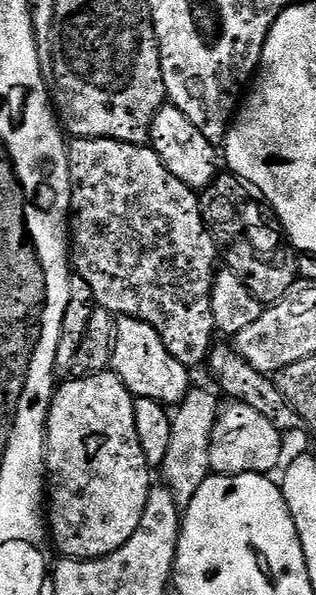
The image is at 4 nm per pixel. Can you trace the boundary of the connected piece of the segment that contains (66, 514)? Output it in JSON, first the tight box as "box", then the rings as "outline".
{"box":[44,372,154,560],"outline":[[[96,372],[92,376],[77,375],[76,380],[68,378],[64,384],[55,389],[52,394],[52,404],[48,407],[48,427],[44,433],[44,467],[46,469],[46,528],[50,533],[51,543],[61,553],[61,557],[70,560],[98,560],[126,546],[130,542],[130,534],[138,530],[138,522],[142,522],[142,514],[146,510],[146,498],[148,492],[154,487],[152,480],[153,469],[146,462],[146,454],[142,454],[142,446],[138,442],[138,430],[134,426],[134,406],[136,400],[131,392],[128,391],[115,372]]]}

